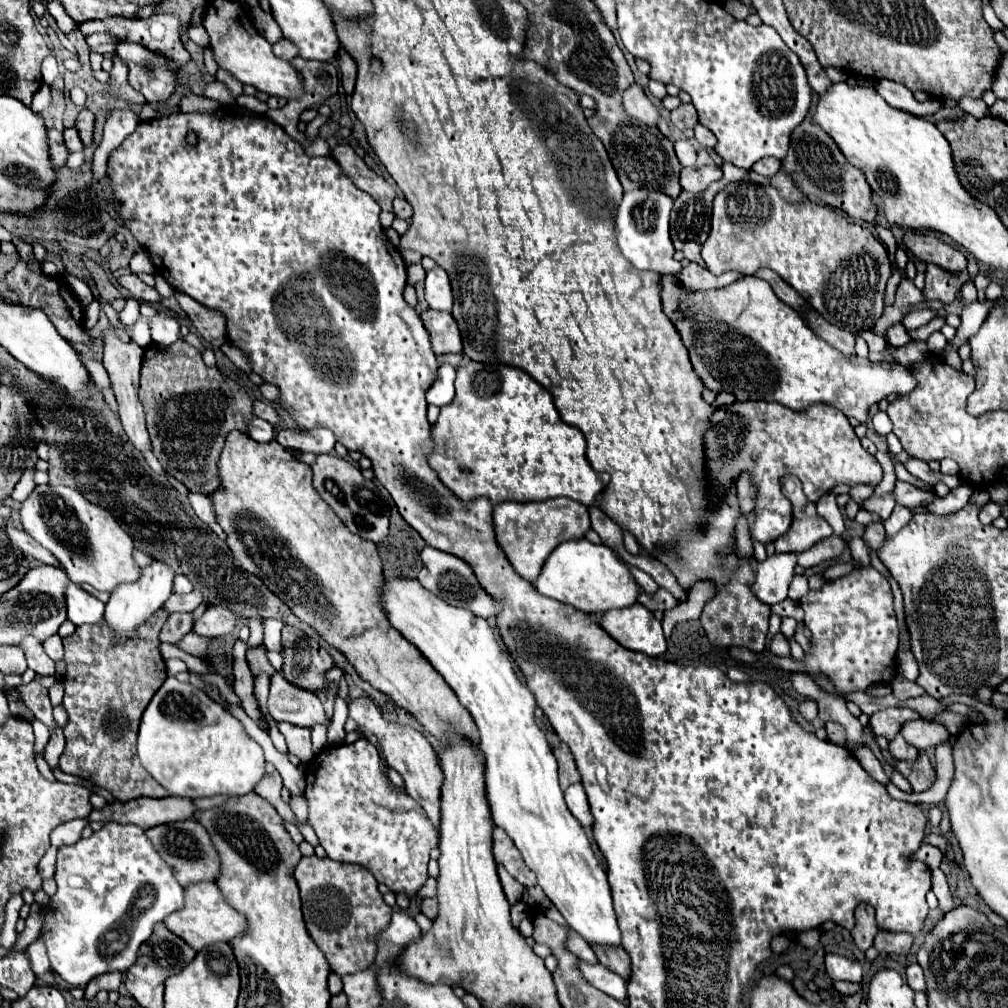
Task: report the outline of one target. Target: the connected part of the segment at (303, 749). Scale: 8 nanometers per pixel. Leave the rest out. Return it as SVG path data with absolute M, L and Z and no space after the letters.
M276 723L276 725L288 743L288 753L296 755L302 763L308 763L314 757L310 743L310 729L296 727L292 723Z

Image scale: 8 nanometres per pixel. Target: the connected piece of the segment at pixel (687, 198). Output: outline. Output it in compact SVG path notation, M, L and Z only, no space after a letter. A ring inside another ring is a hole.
M724 163L724 177L722 177L720 181L712 183L704 193L698 193L698 195L696 195L696 193L682 191L682 193L676 197L674 209L672 209L672 217L670 217L670 239L672 239L674 247L676 247L676 251L682 251L688 261L696 261L696 263L704 265L704 261L702 261L702 257L700 257L700 249L702 249L702 245L704 245L704 241L708 239L708 233L710 233L712 199L714 199L714 195L716 195L722 187L726 187L726 185L732 183L732 181L740 181L740 179L744 179L746 175L748 175L748 171L738 169L738 167L734 167L732 163Z

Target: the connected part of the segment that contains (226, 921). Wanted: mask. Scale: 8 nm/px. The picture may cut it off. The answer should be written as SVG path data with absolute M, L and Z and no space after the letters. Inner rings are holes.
M208 881L192 883L192 887L184 889L184 901L186 903L180 911L174 911L172 915L168 915L168 919L164 919L164 925L174 935L180 935L180 939L184 939L194 951L200 951L204 945L212 945L216 941L226 941L228 943L232 937L244 933L246 927L248 927L244 915L234 911L224 901L216 883L208 883Z

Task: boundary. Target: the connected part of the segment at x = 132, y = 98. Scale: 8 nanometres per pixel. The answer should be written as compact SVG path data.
M114 55L112 63L114 67L110 71L110 81L108 81L112 95L116 95L118 99L126 99L130 105L144 105L144 97L136 93L132 87L128 87L128 81L126 81L128 67L118 59L118 55Z

